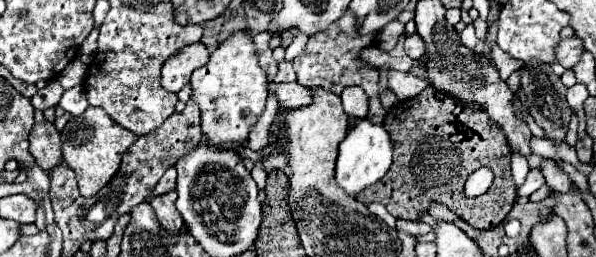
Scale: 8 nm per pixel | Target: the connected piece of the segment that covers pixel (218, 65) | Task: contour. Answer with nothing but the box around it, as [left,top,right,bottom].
[191,31,267,147]

